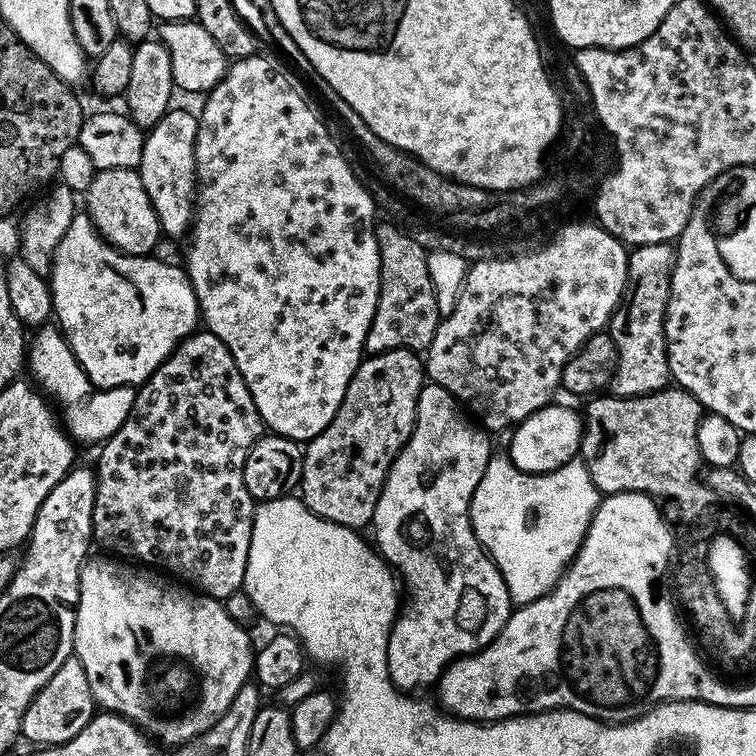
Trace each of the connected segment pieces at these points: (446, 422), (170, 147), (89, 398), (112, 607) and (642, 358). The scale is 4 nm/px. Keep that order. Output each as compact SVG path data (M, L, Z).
M428 382L425 383L424 388L420 391L418 406L416 407L416 425L414 426L414 430L410 434L410 438L404 443L404 449L396 455L396 461L388 467L388 476L385 478L384 485L380 491L378 506L374 506L370 528L371 531L376 531L374 544L380 555L399 573L402 580L402 575L404 575L404 580L408 583L408 597L405 600L403 597L402 607L399 609L396 619L392 622L392 632L388 636L388 673L392 679L393 686L398 689L412 690L408 688L420 688L423 684L435 685L445 668L453 660L458 660L461 656L471 656L479 648L486 647L499 634L502 626L508 621L508 617L514 611L514 605L508 593L506 582L500 573L500 567L485 552L482 545L480 545L480 539L476 536L475 530L472 529L472 518L470 515L472 510L472 495L478 486L478 482L482 482L488 461L494 455L494 449L492 449L492 444L488 439L490 439L489 433L479 423L469 419L459 400L454 399L446 390L442 390L442 386Z
M169 107L154 127L147 129L142 146L139 174L158 214L160 231L165 237L189 235L198 203L196 178L196 135L198 120L184 108Z
M41 326L35 329L33 338L26 348L26 368L32 371L31 379L41 392L54 401L62 423L73 441L96 444L109 440L126 422L126 414L136 397L136 388L118 386L117 388L95 389L86 378L78 358L70 350L64 333L56 326Z
M104 555L105 557L94 556L85 559L84 564L80 567L80 600L76 604L76 629L74 630L74 654L82 662L82 670L86 670L86 679L90 682L92 697L101 709L125 716L137 728L147 733L153 741L159 742L161 745L172 744L171 746L186 744L195 736L200 736L206 730L210 730L210 726L214 726L214 722L218 722L218 718L222 718L222 714L226 714L230 702L234 702L234 694L238 694L238 690L244 684L249 683L254 672L254 644L252 648L247 634L244 633L247 631L241 625L233 622L230 614L226 614L221 601L213 600L212 597L195 590L189 590L155 571L141 570L131 563L121 562L119 559L109 558L107 555Z
M642 244L633 247L628 253L628 277L620 305L614 310L612 321L607 331L614 338L614 346L618 350L616 372L612 376L610 392L613 396L641 396L657 392L669 387L670 373L668 370L668 347L664 337L664 319L668 305L668 291L672 281L672 262L674 248L667 244Z

